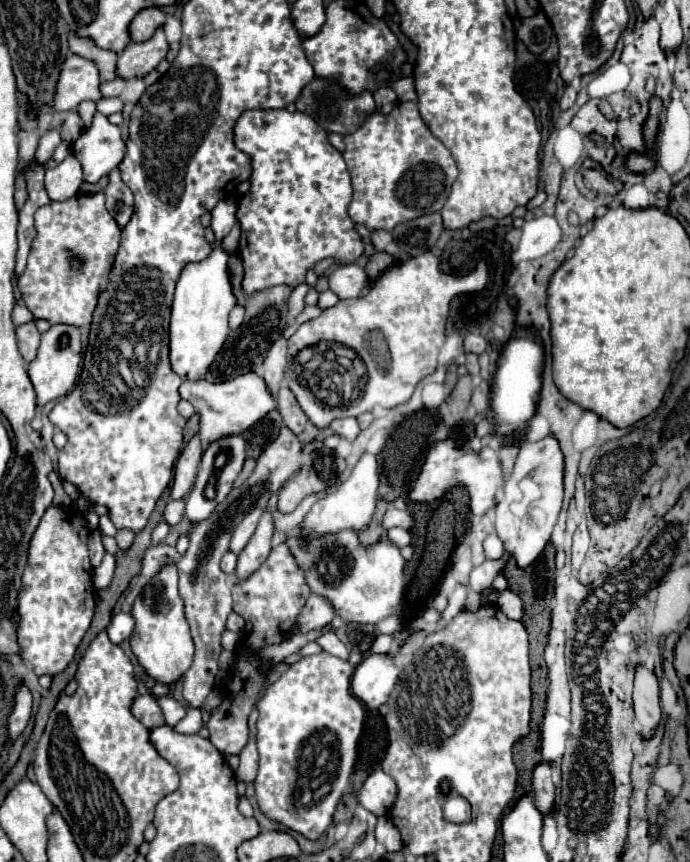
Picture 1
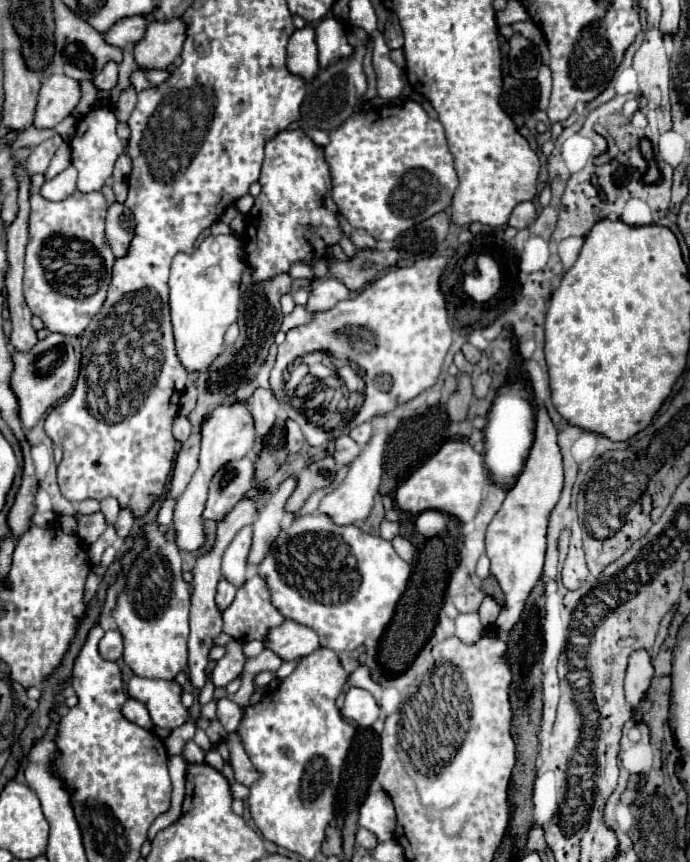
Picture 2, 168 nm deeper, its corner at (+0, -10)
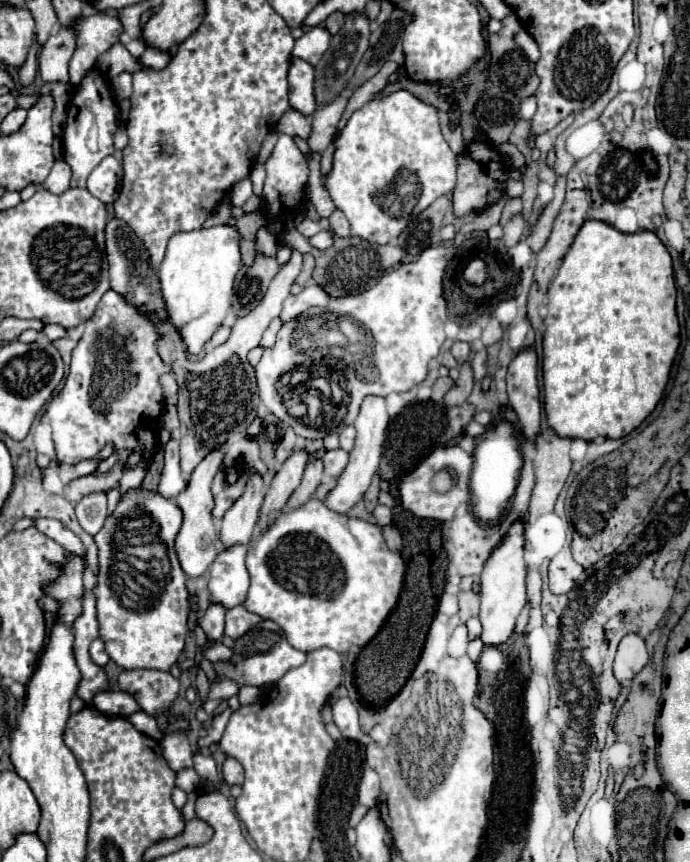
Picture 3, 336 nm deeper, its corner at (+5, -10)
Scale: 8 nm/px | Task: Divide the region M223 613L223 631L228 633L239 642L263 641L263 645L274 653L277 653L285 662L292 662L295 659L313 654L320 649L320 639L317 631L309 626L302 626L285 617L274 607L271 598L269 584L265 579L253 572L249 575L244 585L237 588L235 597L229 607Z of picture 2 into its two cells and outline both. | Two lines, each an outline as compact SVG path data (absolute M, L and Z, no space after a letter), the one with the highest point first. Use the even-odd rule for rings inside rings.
M255 572L249 575L244 585L237 588L231 605L226 607L222 613L224 633L228 633L239 642L253 641L255 639L265 641L269 631L274 627L279 627L286 620L271 601L269 584Z
M291 619L285 620L279 627L269 631L263 645L277 653L285 662L313 654L320 649L317 631L309 626L302 626Z

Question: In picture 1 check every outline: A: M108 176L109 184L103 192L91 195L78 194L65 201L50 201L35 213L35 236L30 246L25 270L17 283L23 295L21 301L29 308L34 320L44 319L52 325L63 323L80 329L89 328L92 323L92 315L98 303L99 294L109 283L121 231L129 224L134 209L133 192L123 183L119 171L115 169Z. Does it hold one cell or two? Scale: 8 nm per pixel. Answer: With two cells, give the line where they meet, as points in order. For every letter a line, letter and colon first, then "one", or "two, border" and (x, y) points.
A: two, border (103, 191), (105, 208), (121, 230)

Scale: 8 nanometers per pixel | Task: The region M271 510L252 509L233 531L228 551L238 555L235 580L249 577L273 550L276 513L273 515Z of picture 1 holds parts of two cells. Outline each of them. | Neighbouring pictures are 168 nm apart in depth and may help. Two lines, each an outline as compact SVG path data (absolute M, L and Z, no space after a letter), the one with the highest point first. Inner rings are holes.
M255 508L249 514L246 514L241 523L235 528L235 531L233 531L233 536L229 542L229 552L239 556L245 545L249 542L249 539L253 536L262 513L262 509Z
M271 508L263 510L253 536L239 554L234 574L235 580L249 577L273 550L274 541L271 542L271 539L273 539L273 535L276 536L274 530L276 513L274 511L273 515L271 510Z

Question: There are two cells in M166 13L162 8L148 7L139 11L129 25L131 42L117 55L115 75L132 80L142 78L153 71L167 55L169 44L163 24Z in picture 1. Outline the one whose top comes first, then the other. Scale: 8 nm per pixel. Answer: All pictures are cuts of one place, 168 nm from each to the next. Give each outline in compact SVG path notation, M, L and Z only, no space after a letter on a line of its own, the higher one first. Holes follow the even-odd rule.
M148 7L139 11L129 25L129 36L132 41L148 41L155 31L166 22L166 13L162 8Z
M160 26L148 41L131 40L124 51L117 55L115 75L128 80L137 78L142 81L158 63L166 59L165 55L170 50L167 42L163 26Z

